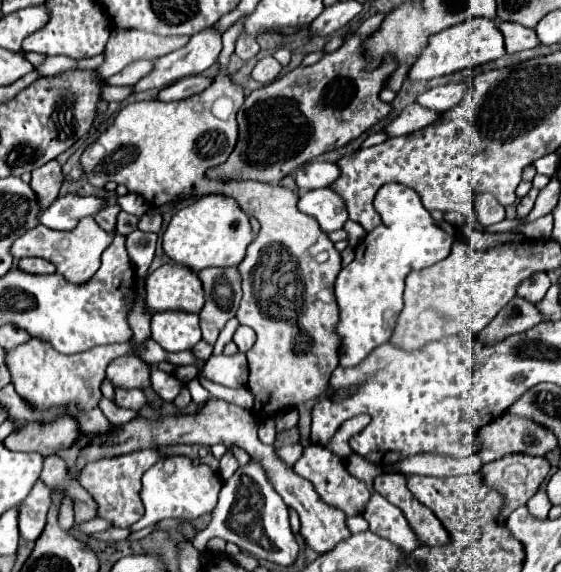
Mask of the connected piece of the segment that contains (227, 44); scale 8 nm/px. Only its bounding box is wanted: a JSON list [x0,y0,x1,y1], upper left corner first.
[219,19,245,65]

